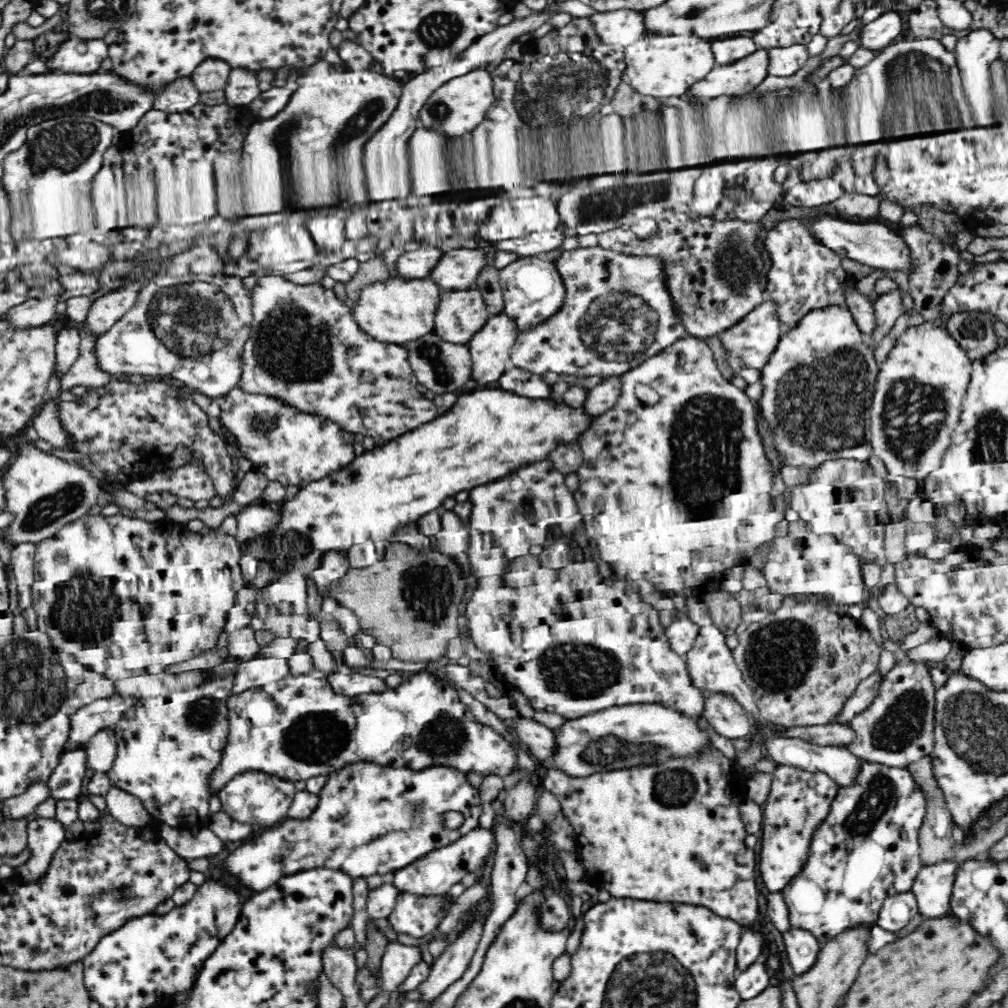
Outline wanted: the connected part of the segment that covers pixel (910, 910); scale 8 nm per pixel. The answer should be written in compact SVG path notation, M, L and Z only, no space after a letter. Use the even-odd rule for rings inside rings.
M910 890L885 900L876 924L888 932L898 932L910 924L910 920L919 914L916 895Z

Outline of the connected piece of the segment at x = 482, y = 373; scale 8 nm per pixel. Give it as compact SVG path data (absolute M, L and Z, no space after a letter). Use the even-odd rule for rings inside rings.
M505 310L490 315L468 345L472 376L480 385L496 382L510 366L510 351L518 336L516 319Z

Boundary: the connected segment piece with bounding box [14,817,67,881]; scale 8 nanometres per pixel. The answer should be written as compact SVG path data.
M39 817L27 822L27 846L32 849L33 860L14 869L22 879L37 879L45 870L54 852L66 841L66 825L55 818Z

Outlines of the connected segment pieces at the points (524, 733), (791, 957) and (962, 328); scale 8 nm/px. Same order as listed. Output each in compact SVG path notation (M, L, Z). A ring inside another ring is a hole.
M519 716L513 730L520 742L540 761L552 760L558 752L558 734L534 719Z
M790 927L783 933L786 956L796 975L806 972L817 959L821 949L820 939L802 927Z
M964 311L947 320L950 335L968 351L972 360L980 360L1000 348L1000 336L988 320L990 311Z

